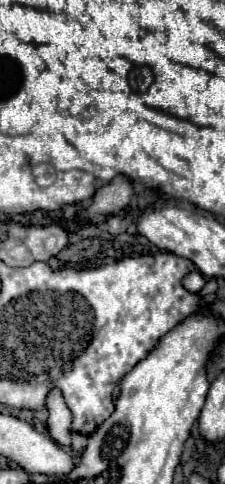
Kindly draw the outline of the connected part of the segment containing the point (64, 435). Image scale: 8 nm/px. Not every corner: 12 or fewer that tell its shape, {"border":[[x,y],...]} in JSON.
{"border":[[58,390],[48,396],[48,432],[70,446],[72,414]]}

